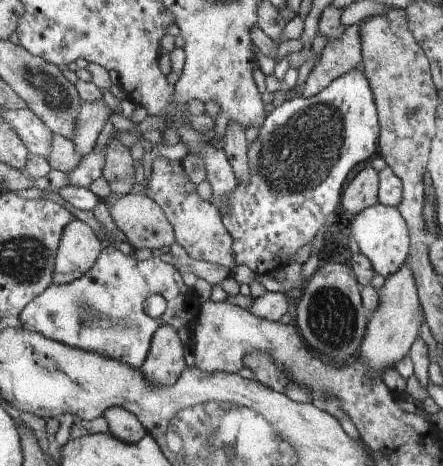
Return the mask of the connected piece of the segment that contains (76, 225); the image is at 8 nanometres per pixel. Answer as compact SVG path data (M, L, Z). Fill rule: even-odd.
M76 217L62 230L56 253L54 284L70 284L84 277L102 256L102 244L88 224Z

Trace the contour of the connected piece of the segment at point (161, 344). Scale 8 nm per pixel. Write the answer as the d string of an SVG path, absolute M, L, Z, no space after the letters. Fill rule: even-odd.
M160 326L152 338L147 360L141 366L144 378L157 386L170 386L184 371L184 348L174 327Z

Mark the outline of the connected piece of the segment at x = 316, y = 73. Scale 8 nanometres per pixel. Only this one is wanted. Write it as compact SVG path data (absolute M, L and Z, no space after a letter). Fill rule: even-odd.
M362 21L356 23L355 25L348 25L346 30L344 30L344 34L342 34L336 42L327 42L325 44L321 58L315 64L315 67L308 75L306 81L297 89L297 94L295 96L310 98L311 96L317 95L331 82L334 82L337 78L346 76L352 68L356 68L356 65L363 61L359 31L360 24L362 24Z

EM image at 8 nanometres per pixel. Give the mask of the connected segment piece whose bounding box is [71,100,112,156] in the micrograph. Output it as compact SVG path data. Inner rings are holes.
M103 100L82 102L72 142L80 156L91 153L112 110Z

